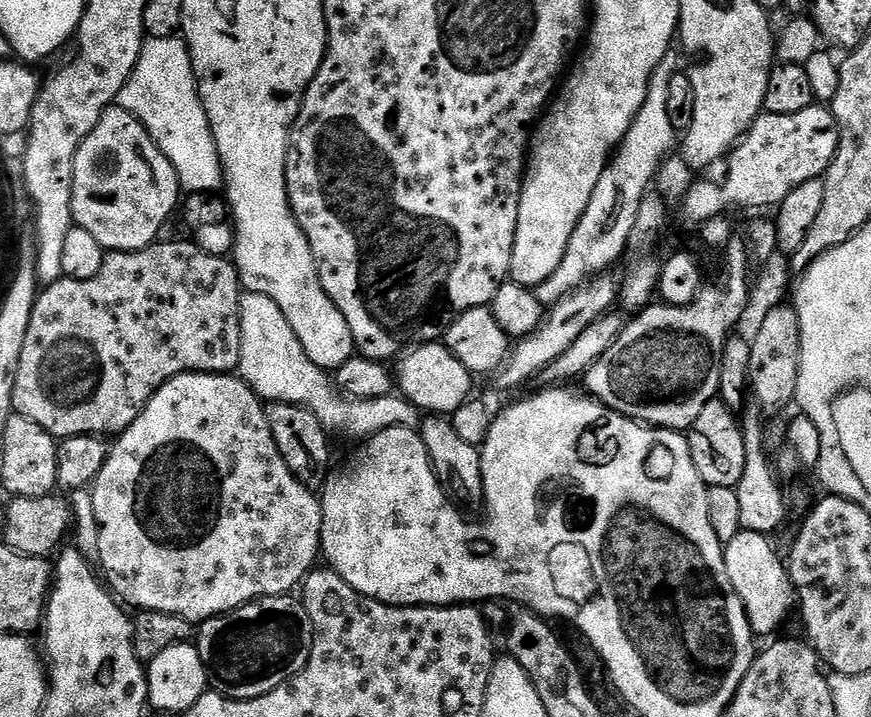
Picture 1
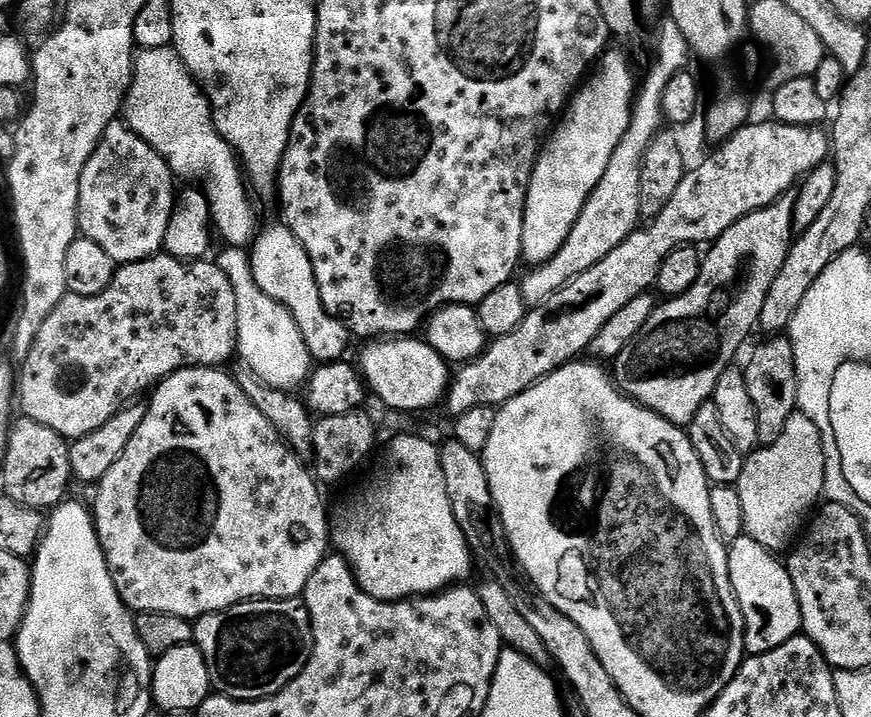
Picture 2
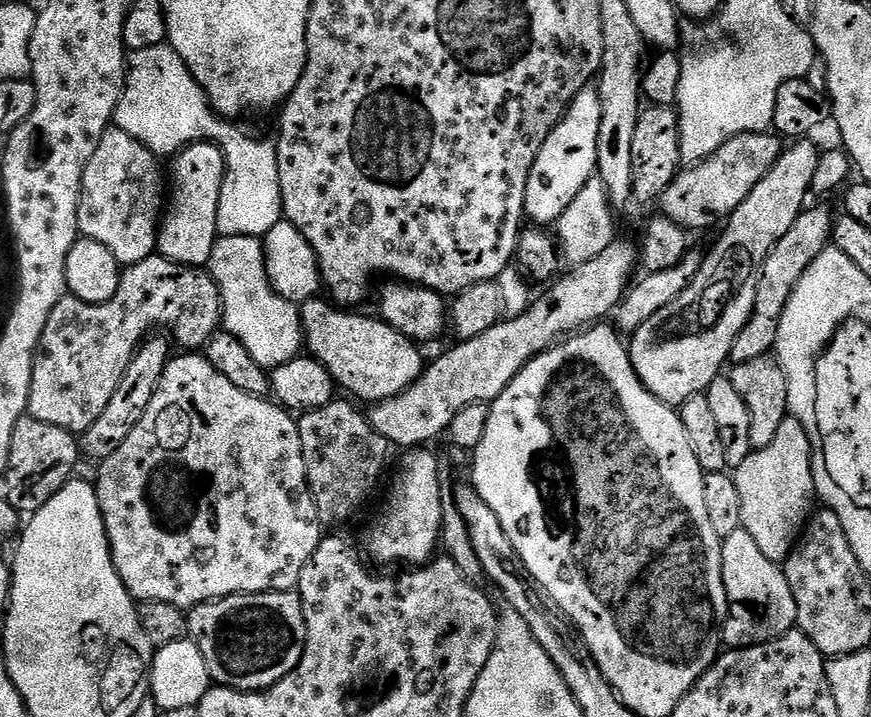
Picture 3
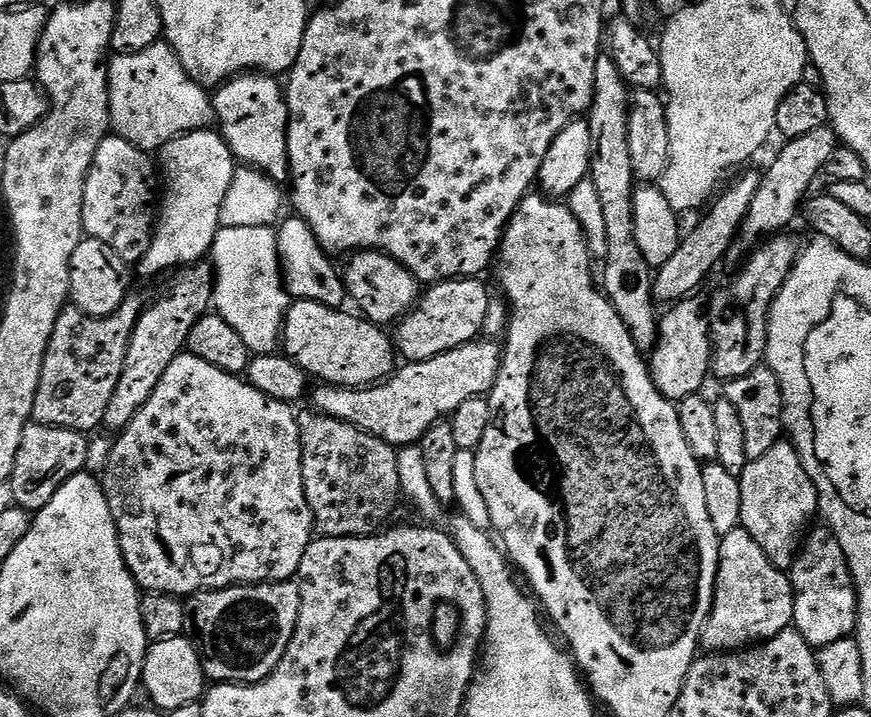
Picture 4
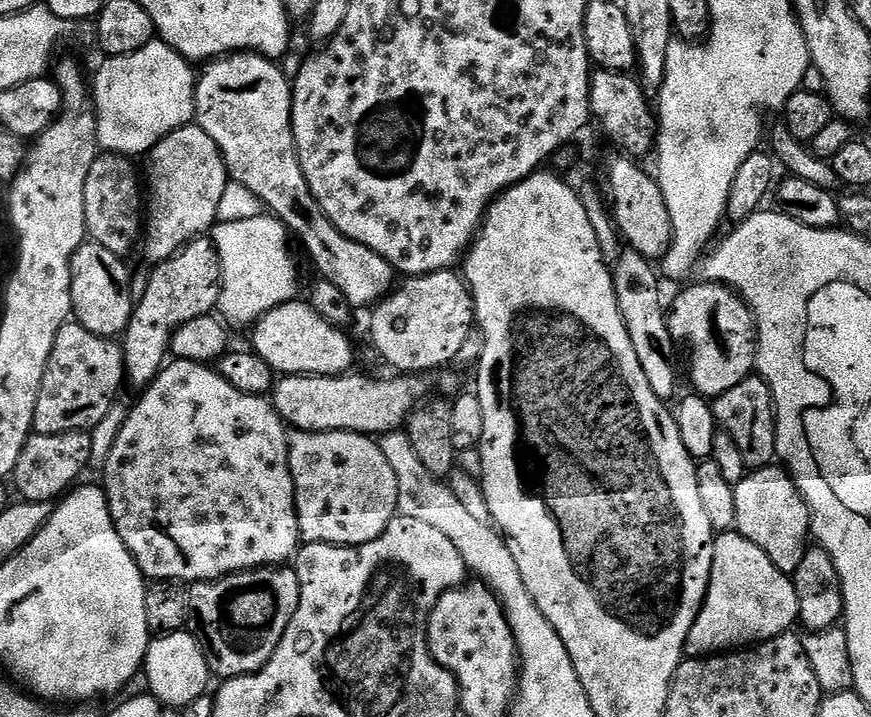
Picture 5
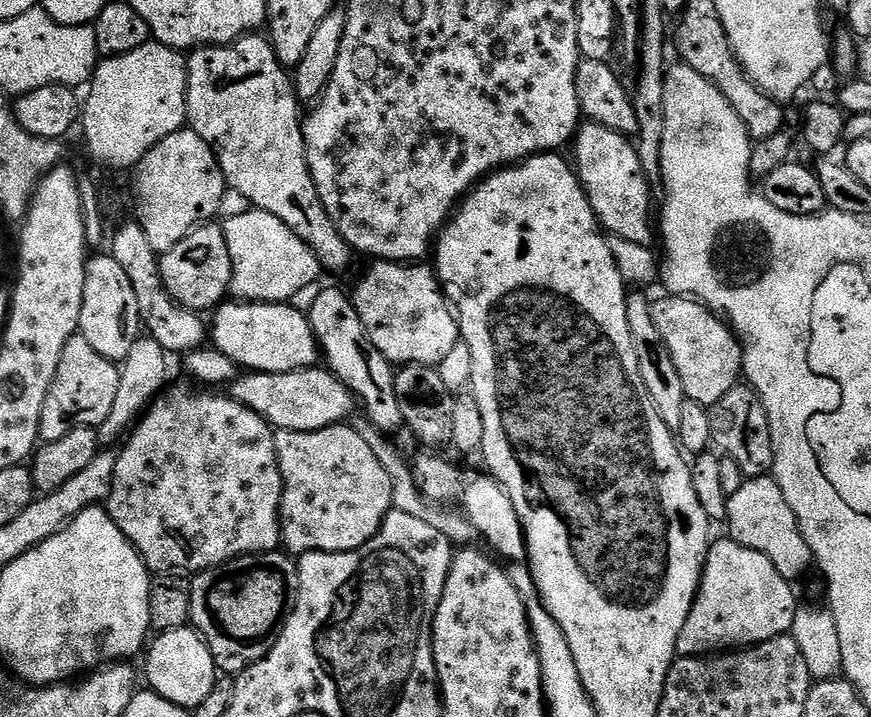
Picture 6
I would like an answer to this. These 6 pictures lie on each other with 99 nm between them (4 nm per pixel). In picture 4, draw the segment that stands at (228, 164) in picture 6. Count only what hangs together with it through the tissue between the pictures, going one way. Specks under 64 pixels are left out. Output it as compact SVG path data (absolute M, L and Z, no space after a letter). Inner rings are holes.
M241 74L225 80L212 96L212 111L218 131L225 144L241 165L255 168L277 182L287 181L288 175L288 101L283 87L275 84L268 74ZM367 250L351 253L347 260L348 265L343 265L342 268L344 292L356 303L357 309L355 308L355 311L363 319L369 320L372 324L392 326L415 308L417 300L422 295L422 285L414 274L410 274L410 270L406 270L406 266L402 266L397 260L386 255L385 252L369 252Z

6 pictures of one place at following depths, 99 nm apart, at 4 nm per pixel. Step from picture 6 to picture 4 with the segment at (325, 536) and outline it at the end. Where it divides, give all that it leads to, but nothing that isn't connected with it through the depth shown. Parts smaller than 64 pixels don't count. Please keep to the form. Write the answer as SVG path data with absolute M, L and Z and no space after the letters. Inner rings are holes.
M307 410L308 412L300 412L298 419L300 422L300 441L302 442L302 482L306 490L306 502L310 502L310 510L312 511L312 523L315 531L320 536L371 536L381 527L380 524L392 511L396 508L396 503L402 500L402 488L400 492L400 460L397 449L391 444L382 442L382 438L374 438L374 434L366 434L362 430L358 430L354 426L350 426L346 422L342 422L338 418L330 418L323 416L322 413L315 410Z

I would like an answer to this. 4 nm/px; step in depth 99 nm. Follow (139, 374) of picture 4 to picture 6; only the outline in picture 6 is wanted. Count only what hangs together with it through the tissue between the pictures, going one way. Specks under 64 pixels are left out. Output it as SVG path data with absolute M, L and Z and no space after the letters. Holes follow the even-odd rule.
M216 222L201 224L186 238L182 238L182 242L178 242L178 246L174 246L174 250L163 253L160 256L159 283L164 285L166 291L176 299L177 304L181 304L183 308L188 308L197 314L211 313L225 303L232 287L232 266L223 227L219 223L216 225Z

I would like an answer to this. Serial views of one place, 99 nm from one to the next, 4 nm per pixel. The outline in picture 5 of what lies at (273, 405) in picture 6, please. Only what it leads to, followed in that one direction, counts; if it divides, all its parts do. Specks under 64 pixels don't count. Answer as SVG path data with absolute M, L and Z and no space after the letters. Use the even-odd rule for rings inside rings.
M396 374L393 380L352 375L284 376L275 381L270 399L285 425L301 432L357 432L379 438L403 429L412 411L429 395L429 377L424 374Z

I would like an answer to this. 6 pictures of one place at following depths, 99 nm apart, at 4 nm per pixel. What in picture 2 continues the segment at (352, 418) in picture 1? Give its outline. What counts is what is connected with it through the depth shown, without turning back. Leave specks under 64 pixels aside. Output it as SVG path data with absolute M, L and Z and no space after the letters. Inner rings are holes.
M236 246L224 249L216 258L220 269L230 278L234 286L237 303L238 356L270 386L281 388L284 392L299 389L308 380L314 368L314 361L308 352L306 342L298 330L298 322L290 310L279 301L266 294L256 283L253 276L251 255Z

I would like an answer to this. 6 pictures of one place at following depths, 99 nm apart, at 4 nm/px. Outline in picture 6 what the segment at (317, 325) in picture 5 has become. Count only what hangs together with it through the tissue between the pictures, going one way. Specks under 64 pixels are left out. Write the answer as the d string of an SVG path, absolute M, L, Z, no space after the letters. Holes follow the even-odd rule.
M225 302L215 309L211 317L211 343L216 350L230 358L241 369L252 372L297 372L303 368L313 367L318 360L316 335L312 333L307 315L292 307L294 306L291 303Z

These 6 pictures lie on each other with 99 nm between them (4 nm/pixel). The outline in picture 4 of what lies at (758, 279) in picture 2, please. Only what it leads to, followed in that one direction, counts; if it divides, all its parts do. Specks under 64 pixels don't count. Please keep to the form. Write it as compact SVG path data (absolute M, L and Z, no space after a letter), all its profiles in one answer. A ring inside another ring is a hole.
M825 126L818 130L810 130L810 134L802 134L802 138L788 140L785 145L777 154L776 161L768 169L763 169L758 194L754 194L754 202L750 202L748 217L744 219L743 239L759 241L773 234L783 233L787 229L784 227L795 216L797 219L806 199L804 191L811 186L812 179L819 172L823 173L827 169L830 158L838 147L838 141L836 131L831 126ZM696 298L681 300L665 312L668 313L665 316L663 313L658 320L656 347L650 353L650 371L657 390L668 400L679 402L697 395L703 389L700 387L704 379L709 379L712 367L710 320Z

